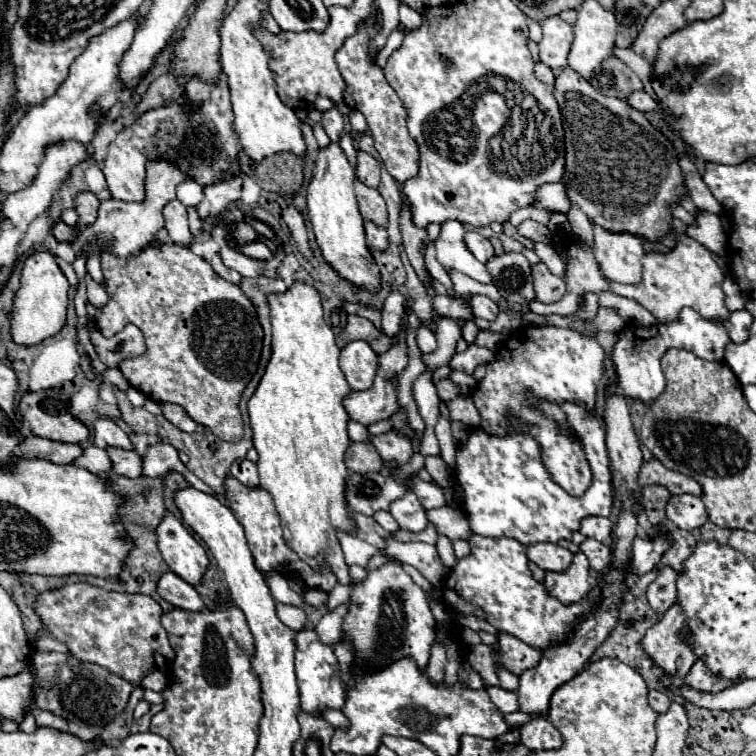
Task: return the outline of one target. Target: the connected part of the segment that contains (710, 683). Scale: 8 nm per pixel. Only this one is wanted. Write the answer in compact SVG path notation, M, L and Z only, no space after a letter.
M697 659L697 663L691 667L691 671L685 677L685 685L691 685L701 691L723 691L727 687L733 687L737 683L731 683L731 679L715 679L707 667L703 667L703 659Z

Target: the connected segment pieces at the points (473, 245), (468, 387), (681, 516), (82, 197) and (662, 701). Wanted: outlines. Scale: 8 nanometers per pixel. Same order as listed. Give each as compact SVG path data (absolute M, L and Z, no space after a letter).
M467 231L467 233L465 233L465 243L467 243L467 249L469 249L469 251L475 255L475 259L479 259L481 263L487 263L487 261L495 255L489 239L481 237L477 231Z
M453 371L451 375L449 375L449 379L461 389L461 393L463 395L471 395L471 391L475 391L475 381L473 381L473 377L471 375L467 375L467 373L463 373L463 371Z
M673 495L667 501L667 519L681 529L697 529L707 521L707 511L695 495Z
M81 191L75 197L75 211L77 211L77 231L83 231L83 227L89 227L97 219L97 207L99 199L91 191Z
M649 691L649 703L657 713L665 713L669 709L671 699L663 691Z

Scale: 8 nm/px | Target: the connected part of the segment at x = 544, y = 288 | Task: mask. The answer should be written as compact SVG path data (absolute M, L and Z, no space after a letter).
M537 263L531 267L535 297L543 303L555 303L565 295L565 281L559 275L553 275L545 263Z

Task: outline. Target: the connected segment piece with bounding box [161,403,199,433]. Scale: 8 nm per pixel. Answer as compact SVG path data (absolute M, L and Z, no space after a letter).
M163 403L161 405L161 411L165 415L167 421L171 421L177 429L181 431L187 431L187 433L195 433L197 431L197 423L179 407L179 405L173 405L173 403Z

